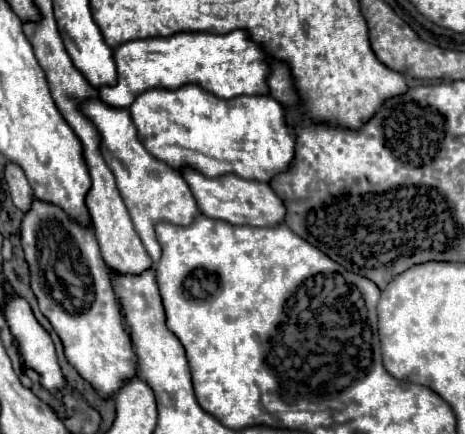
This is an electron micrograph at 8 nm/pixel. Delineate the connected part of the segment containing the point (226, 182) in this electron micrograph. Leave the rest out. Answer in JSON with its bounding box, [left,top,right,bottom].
[181,167,283,225]

